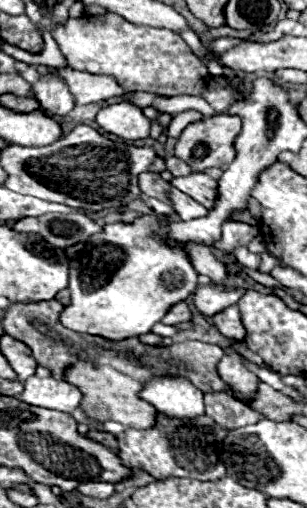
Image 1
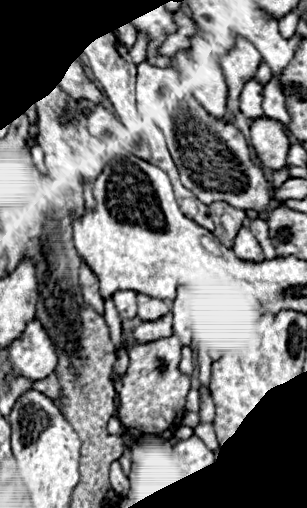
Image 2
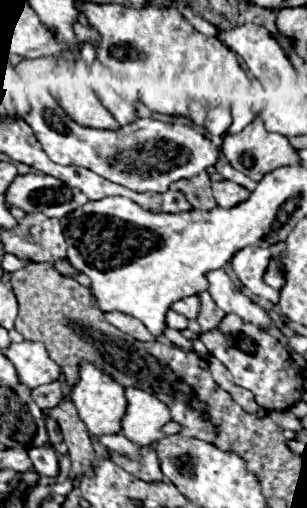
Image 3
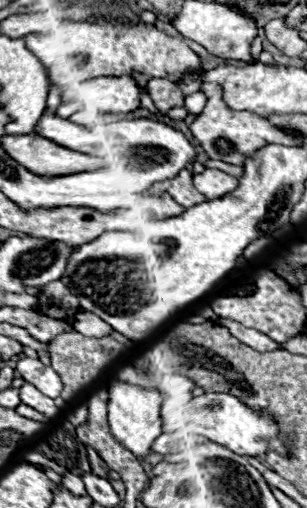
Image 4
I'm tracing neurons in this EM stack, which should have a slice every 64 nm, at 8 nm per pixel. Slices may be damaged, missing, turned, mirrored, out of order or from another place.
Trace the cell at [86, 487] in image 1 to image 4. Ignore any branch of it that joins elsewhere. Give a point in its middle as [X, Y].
[100, 491]

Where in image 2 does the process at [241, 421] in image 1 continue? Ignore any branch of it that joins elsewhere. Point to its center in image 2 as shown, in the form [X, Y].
[49, 387]

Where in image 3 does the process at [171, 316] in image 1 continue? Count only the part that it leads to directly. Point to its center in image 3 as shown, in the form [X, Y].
[175, 321]

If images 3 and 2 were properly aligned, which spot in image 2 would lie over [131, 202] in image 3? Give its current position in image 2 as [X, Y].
[174, 185]

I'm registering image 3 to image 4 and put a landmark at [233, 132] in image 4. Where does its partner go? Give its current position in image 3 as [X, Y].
[267, 150]

